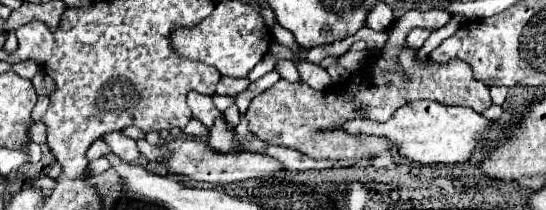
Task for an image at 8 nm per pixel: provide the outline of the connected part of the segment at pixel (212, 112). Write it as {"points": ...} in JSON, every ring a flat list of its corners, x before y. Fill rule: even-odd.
{"points":[[190,92,190,94,188,94,188,106,190,106,190,110,192,110,192,116,198,118,198,120,202,120,208,128,214,126,214,120,224,118,224,112,220,112,220,110,214,106,212,96,206,96,206,94]]}

